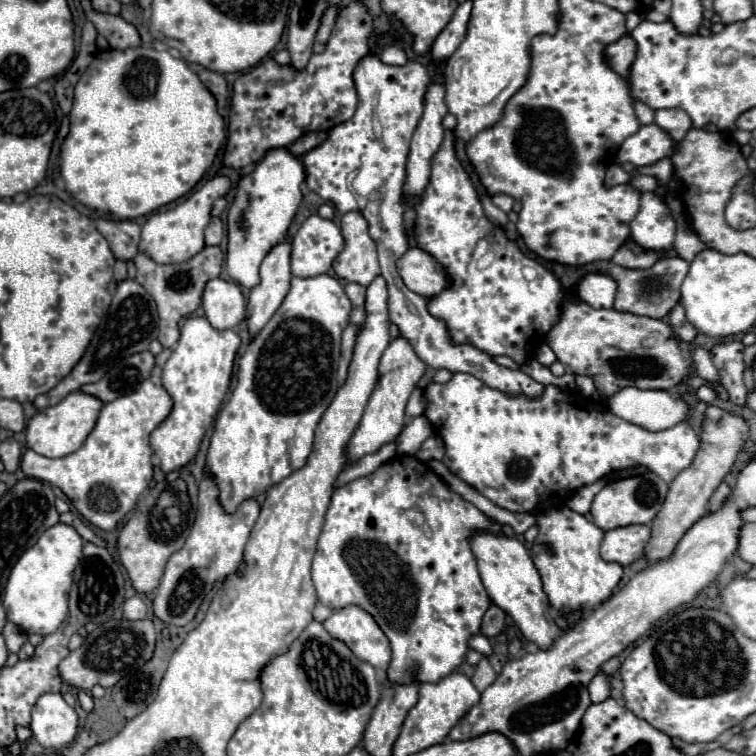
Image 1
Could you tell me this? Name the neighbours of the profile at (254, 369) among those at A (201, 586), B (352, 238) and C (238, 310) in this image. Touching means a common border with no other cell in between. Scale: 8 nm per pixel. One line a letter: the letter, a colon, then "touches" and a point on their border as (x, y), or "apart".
A: touches (218, 497)
B: touches (337, 277)
C: apart

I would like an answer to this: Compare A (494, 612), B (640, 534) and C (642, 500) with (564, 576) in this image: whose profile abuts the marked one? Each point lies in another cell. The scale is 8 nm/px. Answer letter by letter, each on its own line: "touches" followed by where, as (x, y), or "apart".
A: apart
B: touches (603, 558)
C: touches (597, 526)

